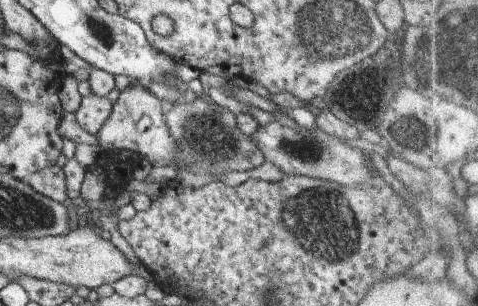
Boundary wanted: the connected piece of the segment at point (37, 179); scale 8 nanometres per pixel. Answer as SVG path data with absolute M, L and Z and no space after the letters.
M57 165L40 169L33 172L26 180L28 186L53 201L67 204L66 186L64 185L64 174Z

